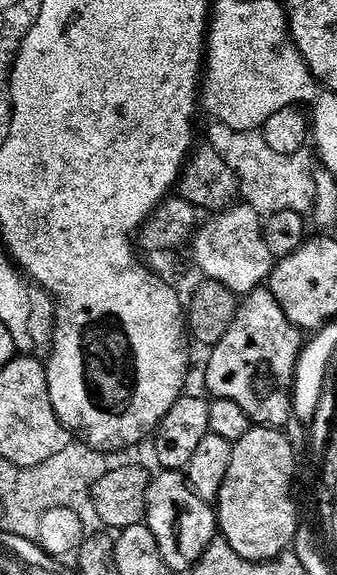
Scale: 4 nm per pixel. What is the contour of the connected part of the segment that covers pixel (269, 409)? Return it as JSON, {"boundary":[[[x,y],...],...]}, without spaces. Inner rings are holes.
{"boundary":[[[267,287],[253,289],[243,294],[237,304],[236,314],[226,327],[226,335],[210,351],[210,363],[206,363],[206,387],[212,397],[234,399],[242,411],[246,411],[249,422],[273,427],[287,426],[292,417],[292,379],[296,375],[296,360],[300,357],[302,333],[286,319],[282,307]]]}

